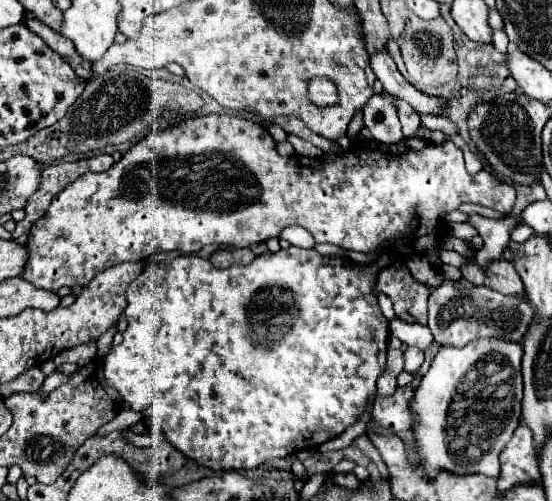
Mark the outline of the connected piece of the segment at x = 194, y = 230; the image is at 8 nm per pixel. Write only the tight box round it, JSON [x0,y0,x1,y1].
[21,113,515,291]

